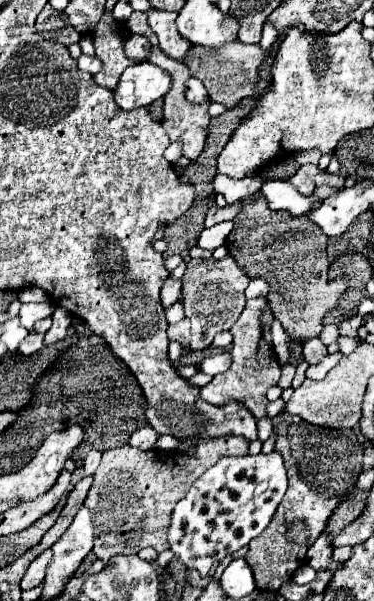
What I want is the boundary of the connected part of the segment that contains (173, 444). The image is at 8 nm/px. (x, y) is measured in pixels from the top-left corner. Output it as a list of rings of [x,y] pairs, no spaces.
[[[164,434],[164,436],[158,436],[158,442],[156,442],[156,448],[158,450],[176,450],[180,446],[180,440],[170,436],[170,434]]]

